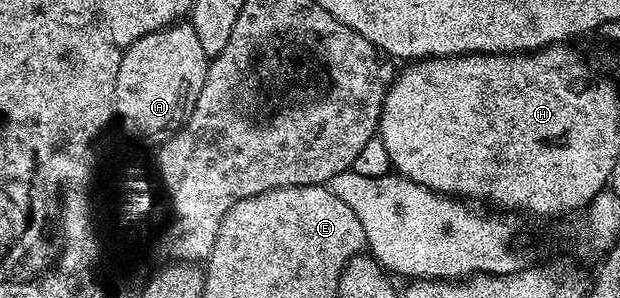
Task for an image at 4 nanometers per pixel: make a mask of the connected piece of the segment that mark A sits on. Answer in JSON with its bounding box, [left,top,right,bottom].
[115,22,210,137]

